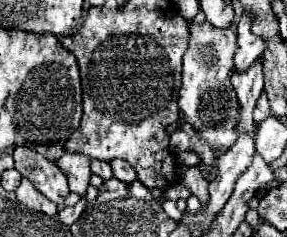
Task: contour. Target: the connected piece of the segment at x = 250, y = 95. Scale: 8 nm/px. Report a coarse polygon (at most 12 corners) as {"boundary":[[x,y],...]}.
{"boundary":[[260,59],[232,73],[240,103],[238,135],[254,133],[252,111],[264,85]]}

